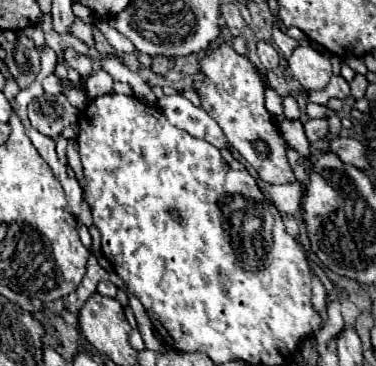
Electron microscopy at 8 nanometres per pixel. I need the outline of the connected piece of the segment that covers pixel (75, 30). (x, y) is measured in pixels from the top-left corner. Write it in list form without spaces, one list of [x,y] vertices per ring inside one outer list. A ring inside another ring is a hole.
[[[75,17],[73,25],[71,25],[71,35],[75,35],[77,39],[81,39],[85,45],[93,47],[93,45],[95,45],[95,41],[93,41],[93,31],[95,31],[95,25],[89,25],[89,23],[85,23],[83,19]]]

